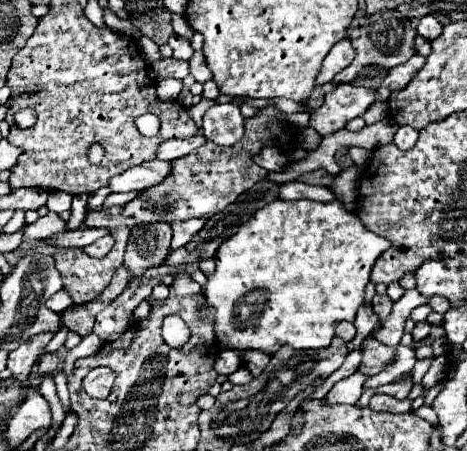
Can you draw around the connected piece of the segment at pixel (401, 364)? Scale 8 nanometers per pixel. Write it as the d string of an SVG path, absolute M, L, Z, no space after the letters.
M399 344L397 346L397 353L395 353L395 361L391 361L391 363L387 365L387 371L381 371L381 373L369 377L369 379L365 381L365 387L381 387L381 385L385 385L385 383L391 383L391 381L399 379L401 375L405 375L405 373L409 373L409 371L413 369L415 361L417 361L415 350Z

